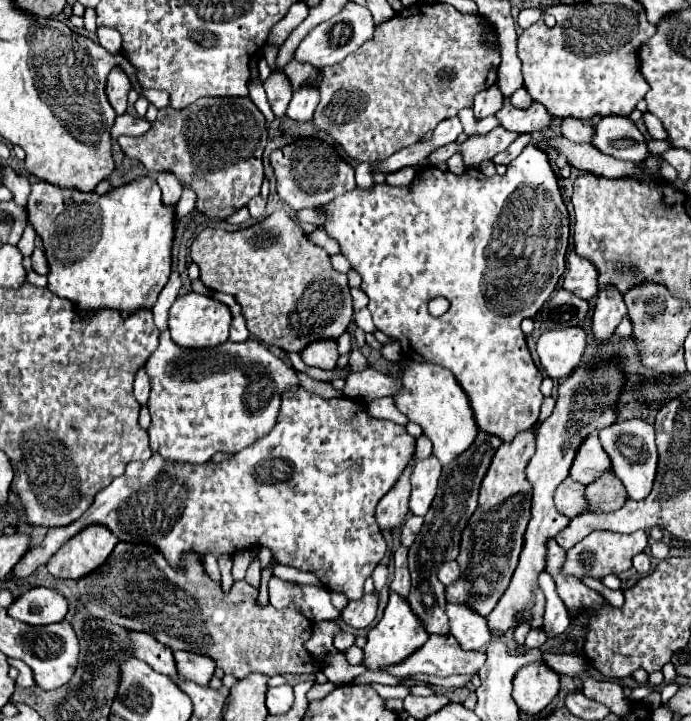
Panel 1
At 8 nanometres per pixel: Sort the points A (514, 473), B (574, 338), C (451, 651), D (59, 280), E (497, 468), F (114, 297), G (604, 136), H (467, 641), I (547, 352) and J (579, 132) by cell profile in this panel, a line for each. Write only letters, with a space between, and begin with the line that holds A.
A E
B I
C
D F
G
H
J

